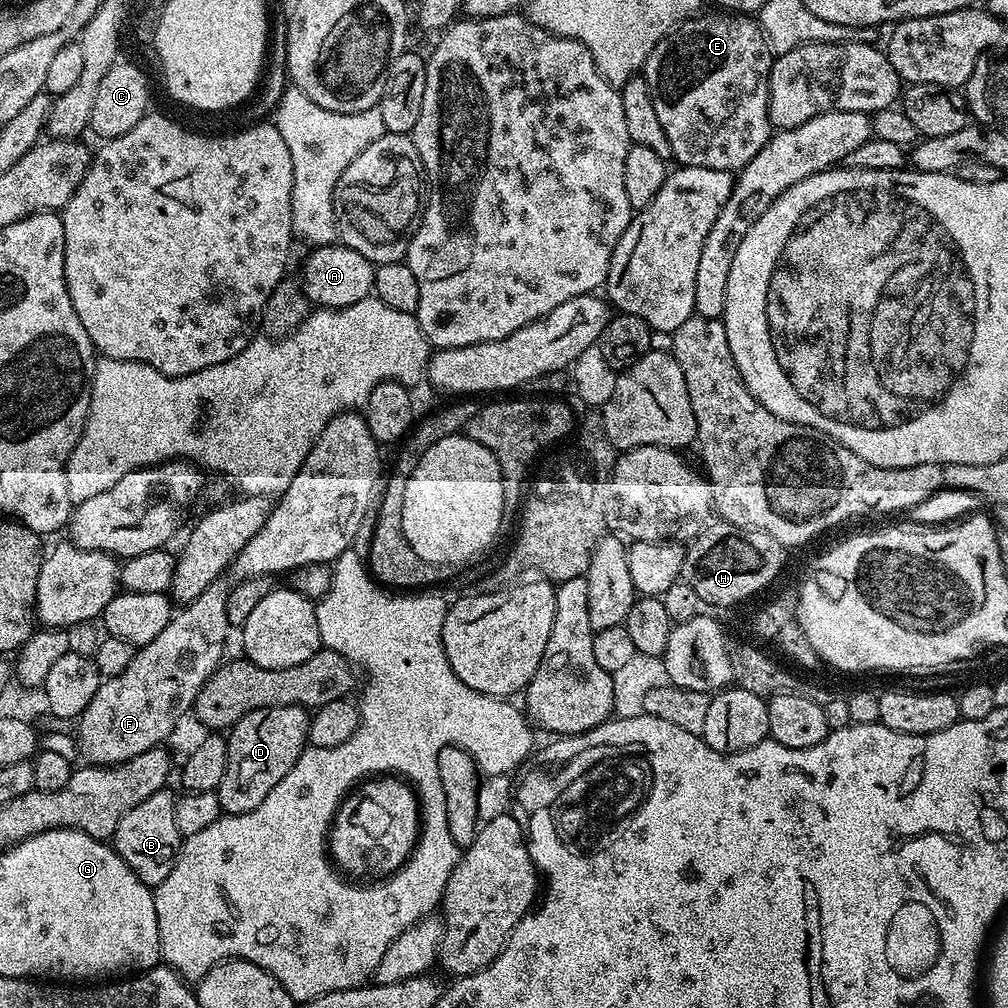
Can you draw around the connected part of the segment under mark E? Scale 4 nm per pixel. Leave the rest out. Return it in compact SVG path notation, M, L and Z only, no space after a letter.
M696 14L687 20L681 20L671 32L667 32L663 38L654 46L652 53L646 58L642 69L644 81L648 83L648 93L652 96L654 110L658 114L658 122L662 122L662 130L666 134L666 142L670 142L672 151L671 159L677 160L677 165L686 168L709 168L710 170L722 170L733 174L740 171L766 146L766 142L774 134L770 114L768 113L768 71L772 68L774 59L772 52L768 48L768 43L764 37L759 23L748 14L720 14L724 16L704 16Z

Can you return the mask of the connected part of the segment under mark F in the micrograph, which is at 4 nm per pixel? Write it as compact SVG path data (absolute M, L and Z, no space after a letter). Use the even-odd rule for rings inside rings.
M359 411L340 412L322 429L315 446L309 450L302 466L297 470L296 477L273 503L272 512L262 529L254 534L254 538L229 564L229 577L220 576L194 602L179 609L166 629L162 630L153 642L141 645L133 653L130 666L126 667L122 674L107 677L101 683L98 694L90 698L90 706L86 706L86 710L78 717L80 752L88 759L85 761L89 765L122 764L167 741L176 720L195 705L198 690L223 661L224 637L226 630L231 626L228 621L228 600L234 587L233 581L243 583L246 580L260 580L270 574L286 574L310 564L330 564L351 549L357 527L366 509L373 507L374 497L381 483L380 452L381 445L376 443L374 434L370 434L370 426ZM230 577L233 579L231 582L228 580Z

